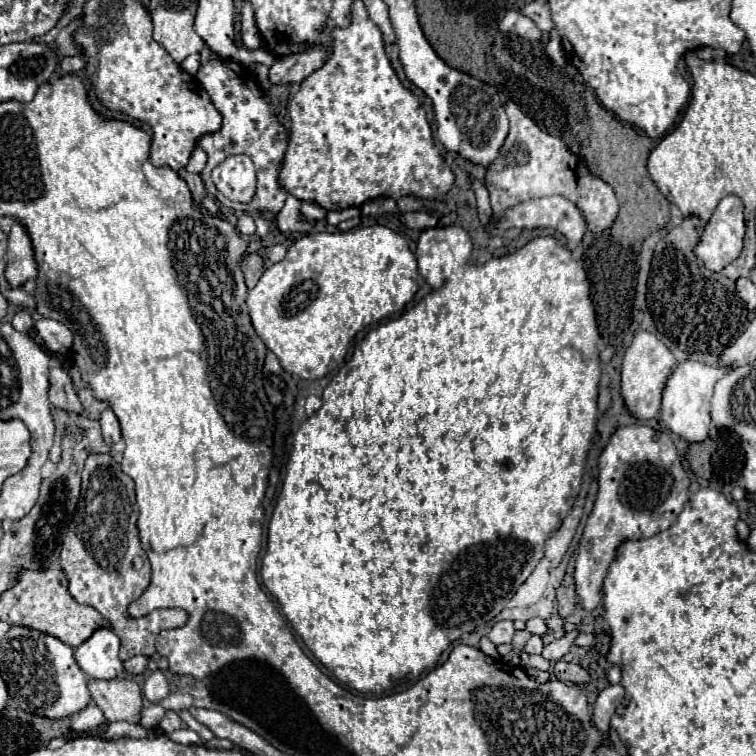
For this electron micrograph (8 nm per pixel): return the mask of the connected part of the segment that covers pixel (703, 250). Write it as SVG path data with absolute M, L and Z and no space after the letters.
M726 196L710 222L706 224L704 236L696 246L696 256L704 262L708 270L720 272L736 256L740 256L744 240L744 208L736 196Z

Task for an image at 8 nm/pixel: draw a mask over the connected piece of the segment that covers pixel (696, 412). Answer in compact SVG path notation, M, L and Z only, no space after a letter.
M686 360L674 368L670 374L666 388L664 388L664 398L662 398L662 422L666 428L670 428L674 434L684 438L686 442L702 442L708 438L708 432L712 427L710 414L710 398L714 384L724 376L726 372L722 368L706 366L700 362Z

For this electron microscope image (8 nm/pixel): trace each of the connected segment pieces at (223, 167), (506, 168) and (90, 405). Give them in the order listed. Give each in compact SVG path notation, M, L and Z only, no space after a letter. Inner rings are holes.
M230 156L212 172L216 188L232 202L249 202L256 191L256 170L248 156Z
M506 102L504 110L510 120L510 132L496 156L496 160L486 166L486 188L490 192L492 212L502 216L506 208L516 206L520 202L562 194L572 200L584 214L586 226L590 232L602 232L612 226L618 216L618 202L614 190L604 182L594 178L584 162L568 152L566 144L544 130L540 130L514 102Z
M82 388L82 390L78 392L78 398L80 398L82 406L84 406L84 414L86 414L90 420L98 420L100 414L108 408L108 404L104 404L104 402L100 402L100 400L94 398L94 394L92 394L90 388Z

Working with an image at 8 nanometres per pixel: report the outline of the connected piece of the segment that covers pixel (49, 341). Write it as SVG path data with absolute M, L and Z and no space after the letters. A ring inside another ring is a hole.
M40 318L34 328L50 352L66 352L72 346L72 332L62 322Z

